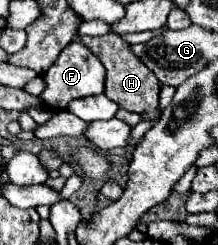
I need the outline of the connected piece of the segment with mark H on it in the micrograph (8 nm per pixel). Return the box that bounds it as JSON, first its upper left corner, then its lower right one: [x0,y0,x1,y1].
[80,32,160,120]

